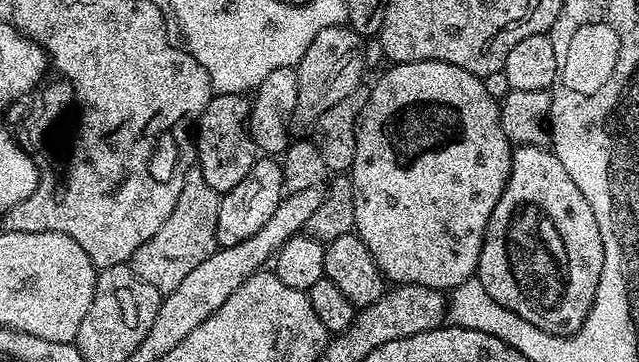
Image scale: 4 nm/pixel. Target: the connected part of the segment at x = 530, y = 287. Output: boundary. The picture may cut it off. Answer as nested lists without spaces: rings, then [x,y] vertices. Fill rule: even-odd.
[[[516,147],[511,153],[511,173],[505,190],[493,206],[489,226],[481,246],[481,258],[477,279],[481,286],[501,306],[513,310],[525,322],[542,332],[558,336],[572,336],[585,322],[597,294],[597,282],[601,278],[603,243],[597,218],[593,218],[593,206],[585,202],[585,194],[577,190],[577,182],[569,178],[565,166],[550,147]]]

